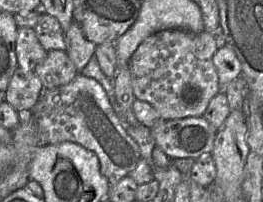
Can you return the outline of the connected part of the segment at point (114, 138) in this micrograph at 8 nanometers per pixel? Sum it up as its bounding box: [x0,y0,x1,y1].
[30,73,142,184]

